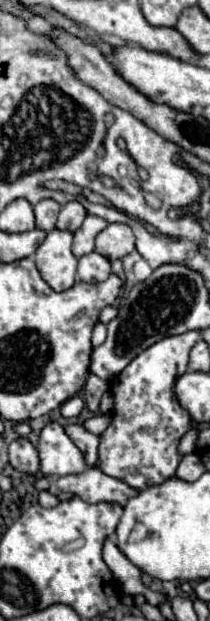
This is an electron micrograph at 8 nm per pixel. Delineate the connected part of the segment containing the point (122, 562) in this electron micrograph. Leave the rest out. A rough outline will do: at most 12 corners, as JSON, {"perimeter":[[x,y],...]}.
{"perimeter":[[105,541],[103,559],[129,595],[145,595],[151,605],[168,600],[141,581],[135,567],[115,545]]}

